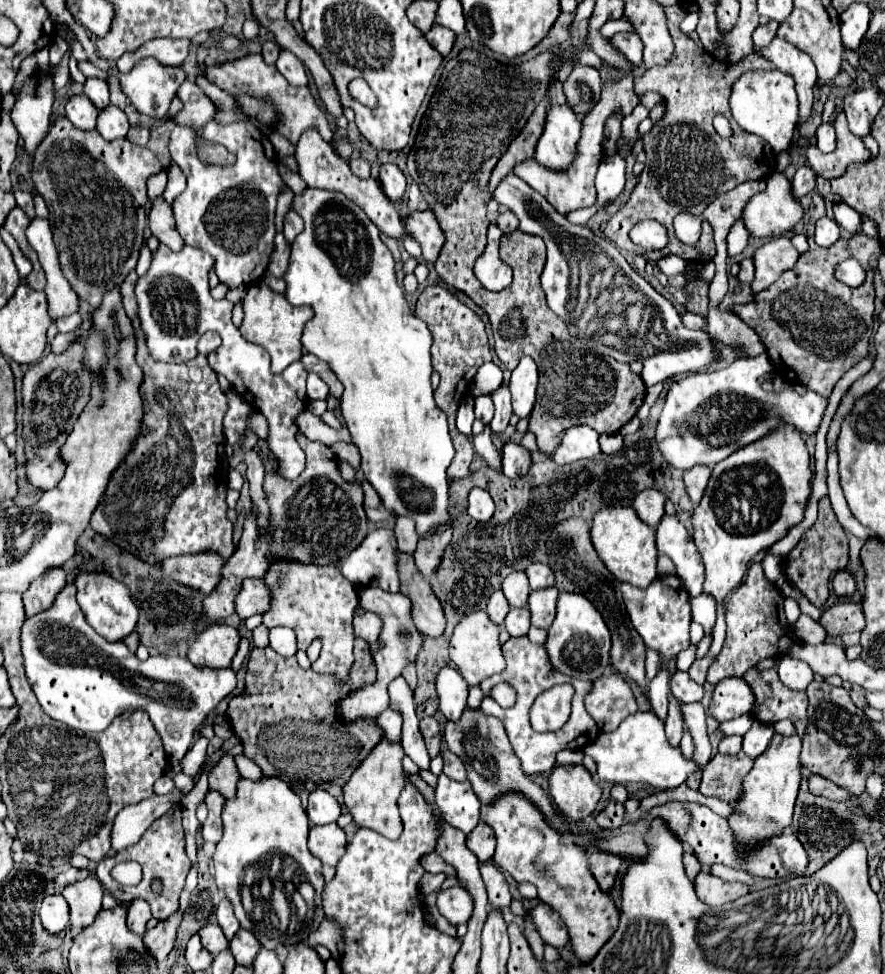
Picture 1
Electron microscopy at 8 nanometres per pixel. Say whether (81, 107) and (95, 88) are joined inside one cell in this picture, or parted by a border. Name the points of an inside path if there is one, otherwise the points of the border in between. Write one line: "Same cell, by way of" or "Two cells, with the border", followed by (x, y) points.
Two cells, with the border (81, 92), (83, 94), (86, 94), (88, 96), (88, 99), (92, 101), (92, 103), (99, 110)

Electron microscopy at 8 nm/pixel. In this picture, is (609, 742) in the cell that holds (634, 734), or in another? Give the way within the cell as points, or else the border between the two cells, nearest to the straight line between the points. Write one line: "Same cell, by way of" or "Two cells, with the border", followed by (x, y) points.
Same cell, by way of (626, 752)

